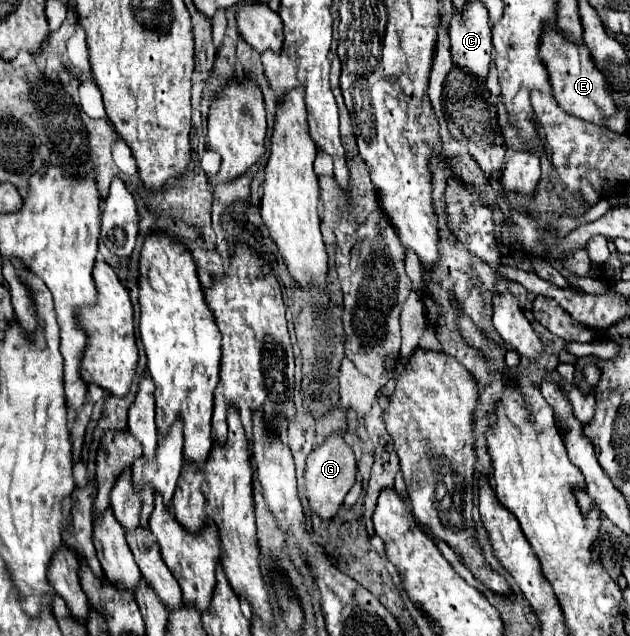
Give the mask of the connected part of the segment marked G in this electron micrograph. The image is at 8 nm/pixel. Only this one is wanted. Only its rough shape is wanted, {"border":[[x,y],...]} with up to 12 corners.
{"border":[[342,434],[310,452],[304,494],[330,522],[354,484],[356,458]]}

